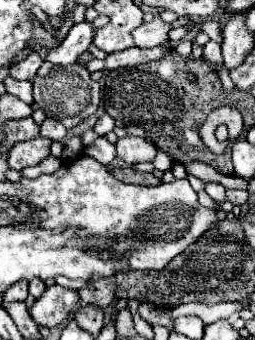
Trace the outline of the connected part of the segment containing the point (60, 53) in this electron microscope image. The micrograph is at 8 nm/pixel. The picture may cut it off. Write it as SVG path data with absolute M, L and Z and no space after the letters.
M88 22L74 24L72 30L68 32L68 36L64 38L64 42L46 54L46 60L52 64L58 64L58 66L74 64L76 58L88 50L92 38L94 38L94 30Z

